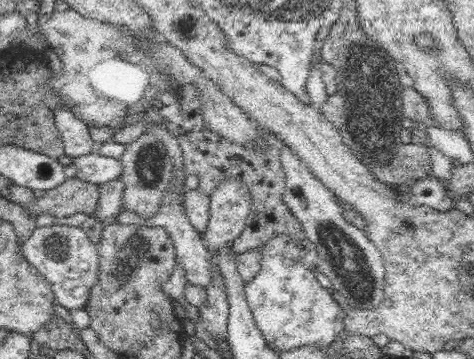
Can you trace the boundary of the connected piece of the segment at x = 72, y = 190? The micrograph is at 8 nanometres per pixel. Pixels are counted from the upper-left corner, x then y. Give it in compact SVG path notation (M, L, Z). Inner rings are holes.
M66 177L65 182L47 190L45 196L23 207L29 213L33 213L35 218L47 213L58 220L77 214L77 212L92 216L97 210L99 196L98 184L85 182L77 177Z

